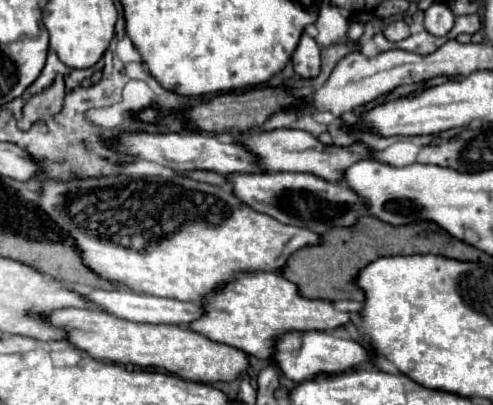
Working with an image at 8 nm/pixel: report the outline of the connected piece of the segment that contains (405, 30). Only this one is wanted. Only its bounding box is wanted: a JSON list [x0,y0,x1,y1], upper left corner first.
[383,20,411,42]

